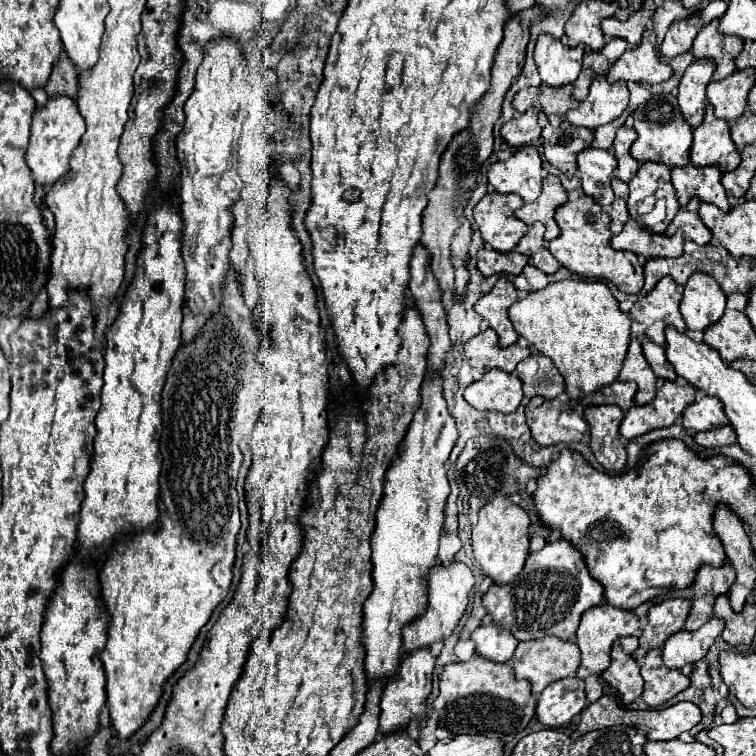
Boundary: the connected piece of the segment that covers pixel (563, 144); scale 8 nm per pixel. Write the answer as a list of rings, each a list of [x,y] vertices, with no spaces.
[[[544,113],[538,115],[542,137],[544,137],[544,155],[548,163],[558,167],[566,177],[574,177],[576,173],[576,155],[588,149],[594,141],[594,133],[586,127],[574,127],[564,121],[560,127],[552,127]]]

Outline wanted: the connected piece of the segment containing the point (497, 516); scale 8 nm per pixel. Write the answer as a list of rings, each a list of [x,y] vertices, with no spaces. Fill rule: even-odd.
[[[494,497],[478,511],[478,523],[472,527],[474,559],[482,567],[484,575],[488,575],[494,583],[498,585],[512,583],[514,577],[522,571],[530,549],[528,527],[530,527],[528,513],[520,505],[514,505],[508,497]]]

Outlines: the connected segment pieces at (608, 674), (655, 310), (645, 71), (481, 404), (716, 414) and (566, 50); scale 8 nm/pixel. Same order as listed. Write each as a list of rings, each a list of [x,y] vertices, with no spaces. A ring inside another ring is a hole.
[[[614,643],[614,647],[612,647],[612,663],[602,673],[602,679],[606,683],[610,683],[620,693],[624,705],[630,705],[642,693],[642,685],[644,685],[638,663],[630,655],[626,655],[622,651],[620,643]]]
[[[662,277],[658,281],[658,285],[652,289],[652,293],[648,293],[646,297],[640,297],[632,311],[628,313],[630,319],[642,323],[646,327],[646,335],[658,343],[664,345],[664,327],[672,325],[678,331],[686,331],[686,323],[680,315],[680,299],[682,293],[676,285],[676,281],[672,281],[672,277]]]
[[[646,29],[642,43],[636,49],[628,49],[606,73],[610,83],[636,81],[636,83],[662,83],[672,77],[672,67],[664,63],[656,51],[656,33]]]
[[[492,369],[480,381],[466,387],[464,399],[482,411],[512,413],[522,401],[522,381],[512,373]]]
[[[702,397],[700,401],[694,401],[684,409],[682,413],[682,425],[684,429],[694,429],[694,431],[706,431],[714,429],[718,425],[726,425],[726,413],[722,407],[722,401],[716,397]]]
[[[540,35],[534,49],[534,59],[542,81],[550,87],[574,83],[582,69],[584,45],[566,47],[552,35]]]

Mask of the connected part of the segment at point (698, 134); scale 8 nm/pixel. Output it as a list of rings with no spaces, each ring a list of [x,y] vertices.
[[[710,103],[706,105],[704,121],[694,129],[690,161],[696,167],[718,165],[724,173],[734,171],[740,165],[740,153],[730,139],[730,125],[714,115]]]

